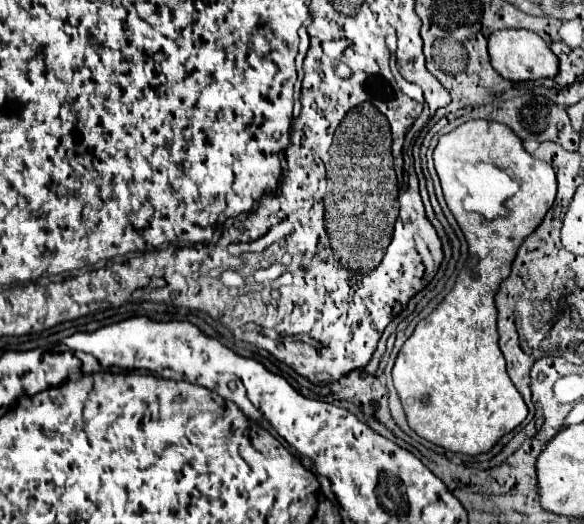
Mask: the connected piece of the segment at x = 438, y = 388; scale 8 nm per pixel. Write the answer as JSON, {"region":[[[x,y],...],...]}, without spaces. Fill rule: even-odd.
{"region":[[[470,120],[470,122],[460,124],[452,132],[440,136],[440,142],[434,150],[434,166],[442,182],[446,204],[468,240],[468,260],[466,260],[466,266],[460,270],[450,294],[438,304],[438,308],[428,318],[418,322],[412,336],[400,348],[396,364],[392,368],[392,380],[394,380],[394,388],[398,390],[400,402],[404,406],[408,424],[420,438],[452,452],[476,456],[476,454],[488,452],[498,442],[498,438],[514,430],[528,416],[528,408],[520,392],[514,388],[512,380],[508,378],[506,362],[498,348],[494,294],[498,292],[500,282],[510,274],[512,260],[522,240],[534,232],[534,228],[542,222],[544,214],[554,204],[556,174],[550,164],[540,162],[538,158],[530,156],[524,150],[522,140],[508,126],[498,124],[498,122],[488,122],[488,120]],[[482,162],[488,162],[488,164],[498,166],[500,170],[506,170],[510,178],[520,182],[518,194],[506,202],[508,212],[496,220],[486,220],[480,214],[468,214],[462,206],[462,198],[458,194],[450,194],[450,190],[454,190],[454,178],[458,178],[458,174],[462,174],[466,166],[482,166]]]}

